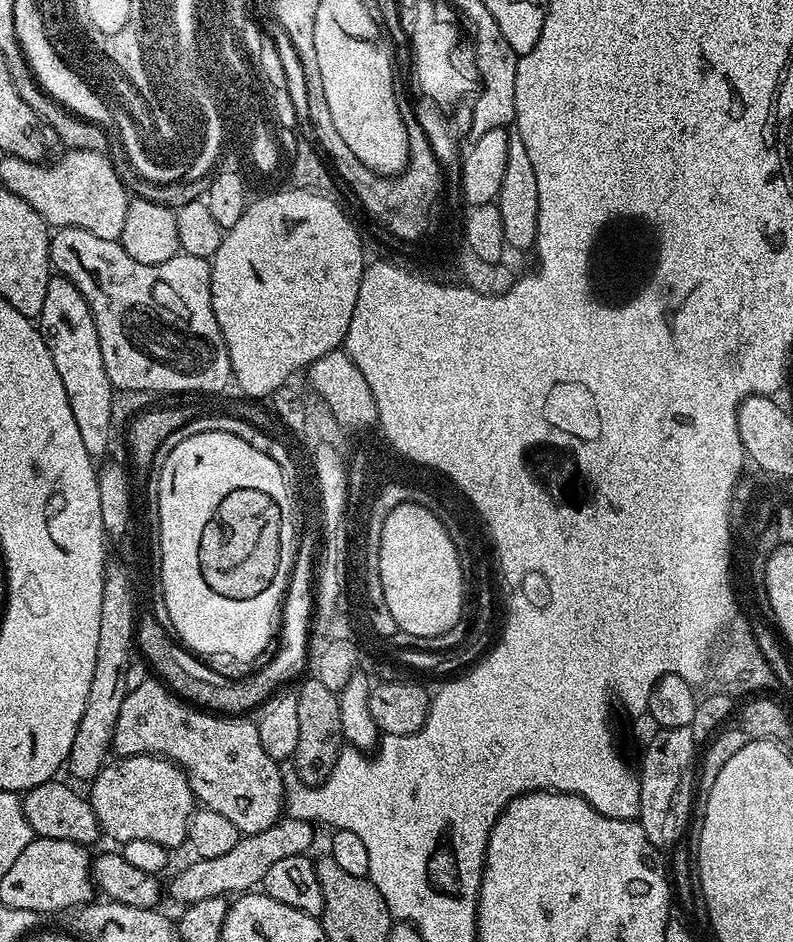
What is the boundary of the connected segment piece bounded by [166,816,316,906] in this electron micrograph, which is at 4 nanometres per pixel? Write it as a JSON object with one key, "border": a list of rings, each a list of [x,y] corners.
{"border":[[[288,816],[277,820],[274,826],[270,826],[270,830],[262,830],[249,836],[241,835],[234,850],[229,850],[226,854],[205,860],[193,859],[193,864],[186,865],[173,878],[169,888],[167,885],[167,895],[169,892],[180,906],[187,906],[194,902],[202,902],[202,898],[228,898],[233,894],[247,894],[257,886],[263,885],[266,870],[270,870],[274,862],[279,862],[281,858],[305,855],[314,840],[314,830],[316,828],[311,821]]]}

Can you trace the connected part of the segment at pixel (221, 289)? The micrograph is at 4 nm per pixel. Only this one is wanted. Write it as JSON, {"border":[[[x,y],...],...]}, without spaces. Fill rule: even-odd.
{"border":[[[305,188],[290,190],[290,194],[269,191],[269,196],[257,195],[254,206],[246,208],[238,222],[230,226],[221,235],[218,250],[210,257],[212,266],[212,305],[218,318],[218,326],[222,330],[222,338],[226,338],[226,350],[230,354],[230,366],[237,384],[248,396],[271,397],[279,387],[287,385],[291,376],[301,368],[307,369],[318,358],[337,351],[343,345],[346,334],[350,330],[350,318],[354,318],[354,302],[358,302],[358,286],[362,282],[362,274],[366,267],[364,260],[364,244],[360,241],[360,232],[352,225],[352,220],[339,207],[337,201],[319,196],[316,192],[307,192]]]}

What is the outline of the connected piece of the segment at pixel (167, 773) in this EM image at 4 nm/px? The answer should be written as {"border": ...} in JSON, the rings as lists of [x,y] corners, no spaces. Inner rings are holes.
{"border":[[[125,756],[113,759],[90,781],[90,788],[92,809],[100,823],[100,831],[105,837],[117,840],[117,845],[122,846],[134,838],[150,838],[150,842],[158,842],[158,846],[176,850],[180,843],[183,845],[187,841],[188,824],[198,801],[192,795],[192,786],[184,769],[168,757]]]}

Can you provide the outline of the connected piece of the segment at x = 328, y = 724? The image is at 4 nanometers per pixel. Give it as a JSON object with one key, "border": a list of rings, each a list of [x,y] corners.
{"border":[[[309,678],[295,693],[298,702],[298,746],[294,757],[295,775],[304,783],[317,785],[330,774],[340,749],[345,743],[342,722],[339,720],[340,697],[325,683]]]}

